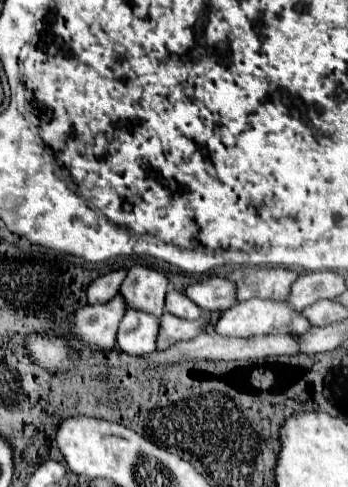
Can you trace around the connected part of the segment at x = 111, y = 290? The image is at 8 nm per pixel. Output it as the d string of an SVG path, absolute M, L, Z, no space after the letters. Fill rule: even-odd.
M117 269L117 271L109 271L109 273L97 277L89 285L89 289L87 289L89 303L95 305L95 303L107 303L107 301L111 301L117 295L117 291L119 291L125 275L127 275L125 269Z

